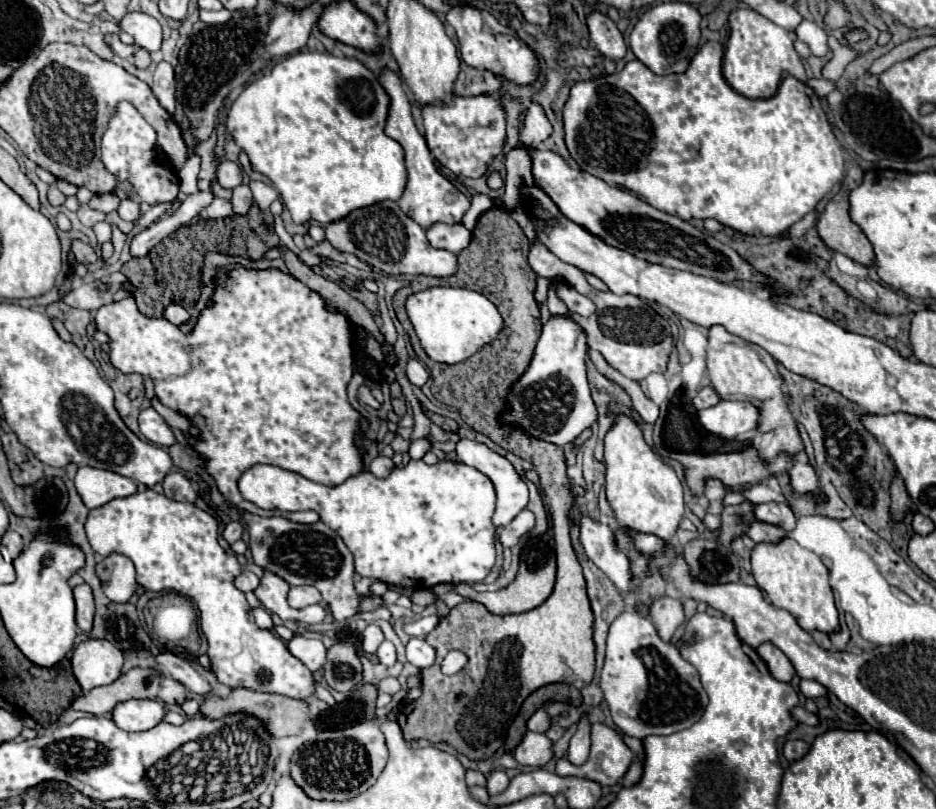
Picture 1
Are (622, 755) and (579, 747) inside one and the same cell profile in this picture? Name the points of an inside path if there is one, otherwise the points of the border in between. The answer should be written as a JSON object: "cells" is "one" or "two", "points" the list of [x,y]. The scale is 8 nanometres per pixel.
{"cells":"two","points":[[568,755],[569,761],[571,763],[574,763],[574,766],[581,766],[588,759],[592,739],[593,721]]}

